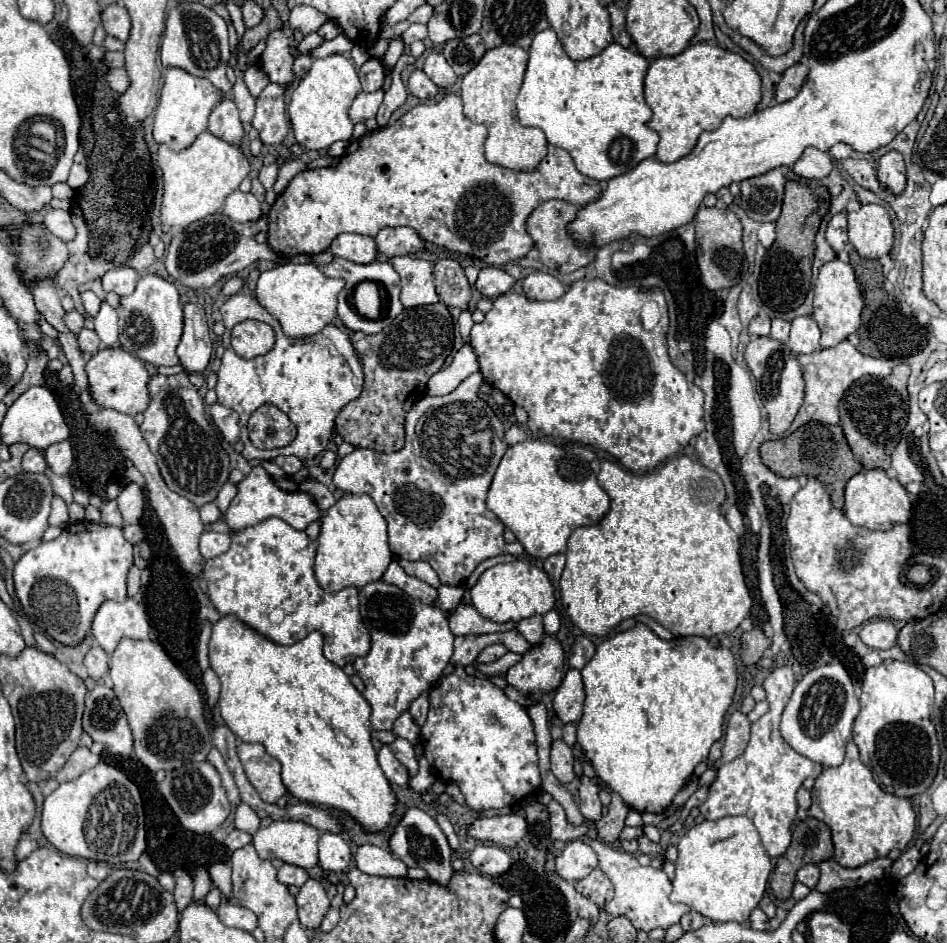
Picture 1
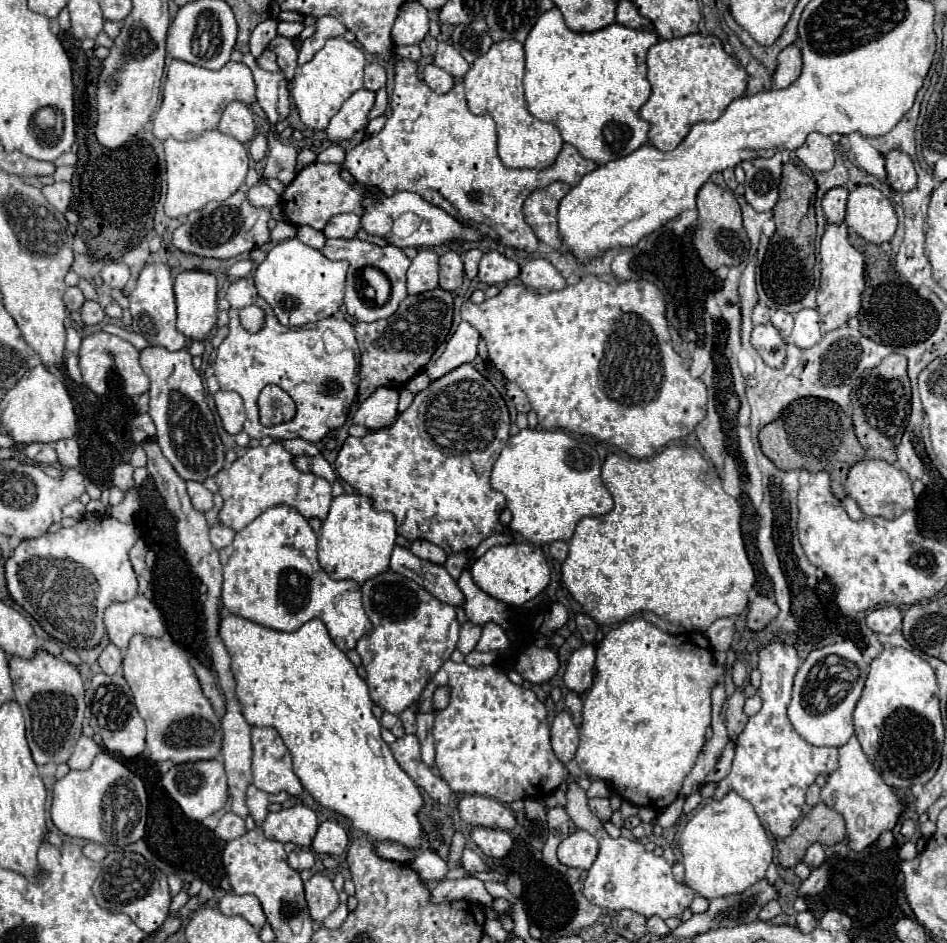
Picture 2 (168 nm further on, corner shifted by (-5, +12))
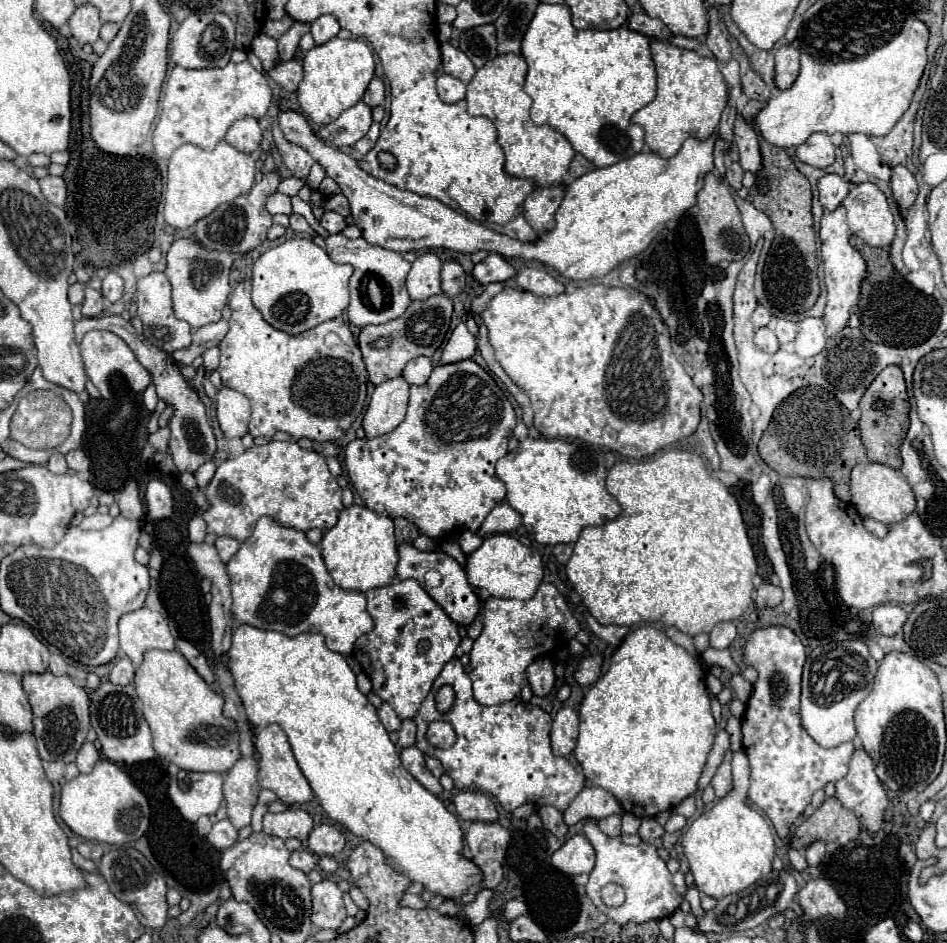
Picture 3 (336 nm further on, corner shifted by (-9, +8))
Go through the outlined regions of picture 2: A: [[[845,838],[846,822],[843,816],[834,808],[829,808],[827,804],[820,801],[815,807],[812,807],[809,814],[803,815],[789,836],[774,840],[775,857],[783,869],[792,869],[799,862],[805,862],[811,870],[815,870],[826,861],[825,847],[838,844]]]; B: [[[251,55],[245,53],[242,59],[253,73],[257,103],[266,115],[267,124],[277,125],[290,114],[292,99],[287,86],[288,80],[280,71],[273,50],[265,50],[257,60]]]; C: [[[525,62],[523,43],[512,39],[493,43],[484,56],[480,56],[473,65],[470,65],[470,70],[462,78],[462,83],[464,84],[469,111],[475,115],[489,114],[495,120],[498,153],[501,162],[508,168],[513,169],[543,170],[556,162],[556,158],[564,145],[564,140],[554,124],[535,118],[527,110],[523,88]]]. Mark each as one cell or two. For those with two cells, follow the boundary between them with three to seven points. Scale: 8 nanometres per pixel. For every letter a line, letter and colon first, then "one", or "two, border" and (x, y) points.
A: two, border (824, 848), (817, 842), (813, 843), (804, 853), (802, 861)
B: two, border (256, 60), (267, 71), (279, 71)
C: one

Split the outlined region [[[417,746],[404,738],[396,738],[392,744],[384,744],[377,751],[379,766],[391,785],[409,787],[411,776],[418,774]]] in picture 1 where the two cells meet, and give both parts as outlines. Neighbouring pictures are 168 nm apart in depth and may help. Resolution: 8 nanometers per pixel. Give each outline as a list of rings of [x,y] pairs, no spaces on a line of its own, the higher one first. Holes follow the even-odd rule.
[[[396,738],[392,744],[389,744],[390,750],[394,753],[394,756],[400,763],[402,763],[408,775],[416,776],[418,774],[418,752],[414,754],[414,750],[417,749],[417,746],[412,745],[411,742],[405,740],[404,738]]]
[[[384,744],[377,751],[377,759],[379,766],[384,772],[386,778],[388,778],[391,785],[398,785],[402,788],[409,787],[408,782],[410,776],[406,767],[396,759],[389,745]]]

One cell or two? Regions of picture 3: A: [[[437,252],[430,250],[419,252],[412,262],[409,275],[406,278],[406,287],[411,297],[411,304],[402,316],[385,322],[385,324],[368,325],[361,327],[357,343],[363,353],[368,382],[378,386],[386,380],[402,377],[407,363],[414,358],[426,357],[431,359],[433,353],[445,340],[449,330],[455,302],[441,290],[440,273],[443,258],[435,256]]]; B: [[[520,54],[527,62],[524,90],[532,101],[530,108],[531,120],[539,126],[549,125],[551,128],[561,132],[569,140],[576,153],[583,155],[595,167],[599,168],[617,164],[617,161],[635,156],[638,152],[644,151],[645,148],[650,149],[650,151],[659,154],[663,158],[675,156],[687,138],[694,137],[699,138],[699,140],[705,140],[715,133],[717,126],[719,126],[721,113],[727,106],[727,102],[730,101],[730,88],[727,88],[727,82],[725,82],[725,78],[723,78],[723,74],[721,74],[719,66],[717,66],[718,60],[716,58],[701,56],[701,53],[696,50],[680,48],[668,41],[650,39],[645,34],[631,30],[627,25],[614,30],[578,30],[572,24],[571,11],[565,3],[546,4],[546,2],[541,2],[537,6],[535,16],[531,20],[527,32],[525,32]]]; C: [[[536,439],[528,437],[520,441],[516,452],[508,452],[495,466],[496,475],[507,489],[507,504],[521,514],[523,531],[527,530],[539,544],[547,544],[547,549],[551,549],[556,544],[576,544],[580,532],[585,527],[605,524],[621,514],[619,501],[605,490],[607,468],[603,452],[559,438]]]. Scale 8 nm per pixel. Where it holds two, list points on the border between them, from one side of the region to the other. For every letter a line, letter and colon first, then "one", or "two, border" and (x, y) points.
A: two, border (441, 291), (425, 299), (411, 301)
B: two, border (652, 39), (649, 50), (655, 67), (655, 95), (630, 118), (644, 130), (646, 147)
C: one

